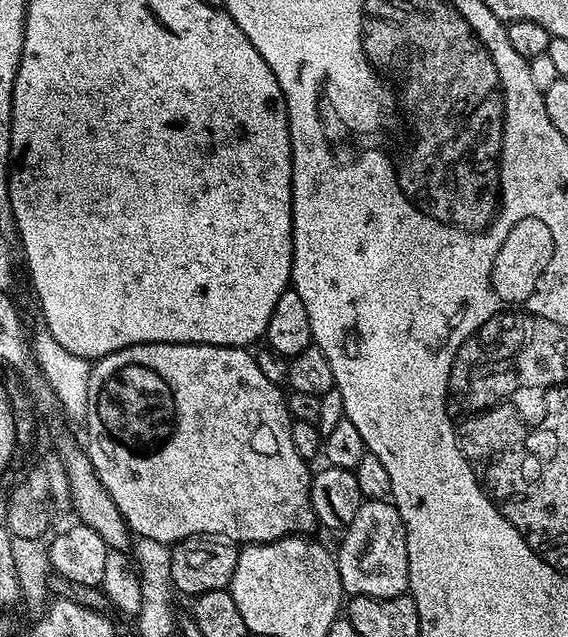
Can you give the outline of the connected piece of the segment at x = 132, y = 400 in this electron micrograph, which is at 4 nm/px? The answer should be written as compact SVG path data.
M134 343L131 347L122 351L112 351L111 354L103 356L102 359L98 360L98 362L92 366L91 376L89 377L89 401L97 401L101 417L117 417L117 427L121 427L121 425L125 423L125 429L123 429L123 431L117 429L119 435L123 435L123 437L135 437L135 439L139 439L139 437L153 439L155 433L157 433L157 435L161 433L161 427L165 425L165 417L169 417L167 411L175 411L175 409L167 409L167 407L169 407L169 401L171 401L171 397L167 397L167 389L169 389L169 387L173 387L173 403L177 401L177 415L179 415L179 417L177 417L177 421L179 421L179 423L177 423L177 447L173 447L173 457L171 457L171 459L167 457L167 461L157 461L157 463L155 463L155 467L167 467L167 469L157 469L155 473L157 473L157 479L159 479L159 483L163 485L163 489L169 493L169 499L177 499L177 511L179 511L179 515L181 515L181 531L183 531L183 533L190 533L192 537L222 537L224 540L234 541L239 545L245 545L245 537L249 537L249 543L271 543L274 539L299 537L304 533L311 533L313 529L316 530L317 520L311 508L312 472L310 470L307 471L307 467L309 467L308 460L302 459L297 453L297 449L293 449L293 437L291 436L293 416L287 409L287 395L280 384L269 381L269 379L261 373L260 366L257 365L255 356L250 350L242 347L218 347L217 345L209 345L208 343Z

